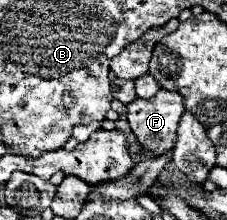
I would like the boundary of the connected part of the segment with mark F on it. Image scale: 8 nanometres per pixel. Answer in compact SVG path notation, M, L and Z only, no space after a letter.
M157 91L151 99L135 99L127 105L127 121L137 141L153 151L163 155L173 149L177 137L177 123L183 115L183 99L175 91Z

